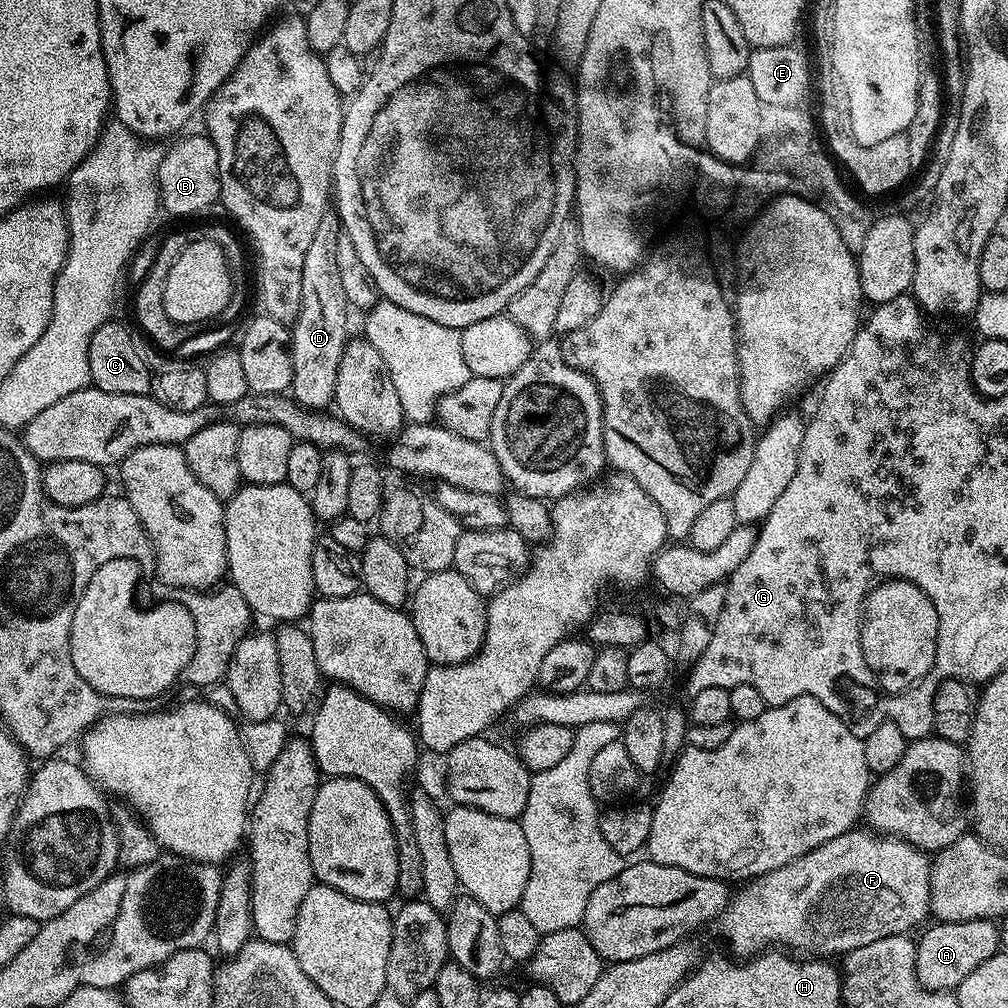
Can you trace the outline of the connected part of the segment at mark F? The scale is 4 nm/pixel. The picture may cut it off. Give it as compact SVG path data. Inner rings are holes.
M860 831L838 834L810 854L747 881L744 889L729 899L718 925L737 957L751 958L769 946L779 946L784 950L801 948L801 953L816 958L832 958L835 952L847 954L878 942L878 938L911 933L911 928L919 929L923 920L929 919L929 853L898 836Z

